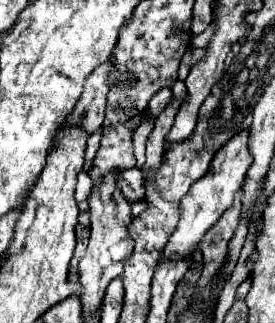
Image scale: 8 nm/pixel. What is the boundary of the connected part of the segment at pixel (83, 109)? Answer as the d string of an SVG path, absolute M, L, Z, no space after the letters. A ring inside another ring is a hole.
M108 60L102 66L98 66L84 82L84 92L74 108L74 112L68 116L68 120L62 124L82 124L82 128L90 128L90 134L98 130L104 122L104 110L106 110L106 96L108 96L108 80L110 72L114 72L114 64Z

